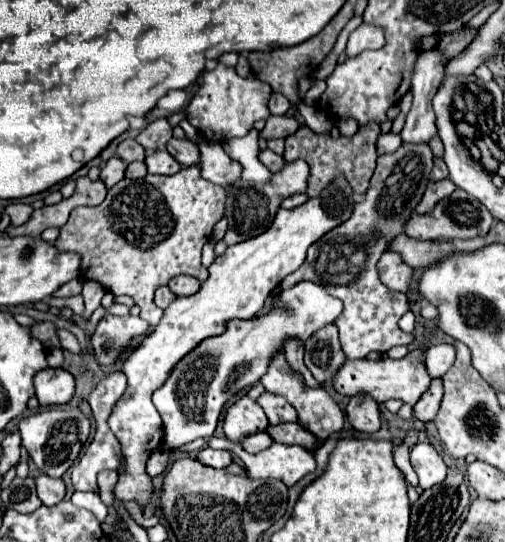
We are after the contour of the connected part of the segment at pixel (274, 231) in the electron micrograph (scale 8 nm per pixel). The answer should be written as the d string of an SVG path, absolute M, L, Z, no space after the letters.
M337 179L319 197L309 199L295 209L279 209L265 233L227 247L227 251L209 267L209 279L201 285L201 289L191 297L177 297L165 309L161 323L123 361L123 373L129 385L109 417L109 427L121 443L125 467L115 485L117 499L133 499L139 505L145 505L151 497L153 485L151 477L145 473L145 463L149 455L163 443L161 415L157 413L151 395L165 383L175 363L199 341L221 335L229 319L255 317L281 279L299 269L299 265L305 261L309 245L335 225L347 221L353 205L355 201L351 187L343 179Z

